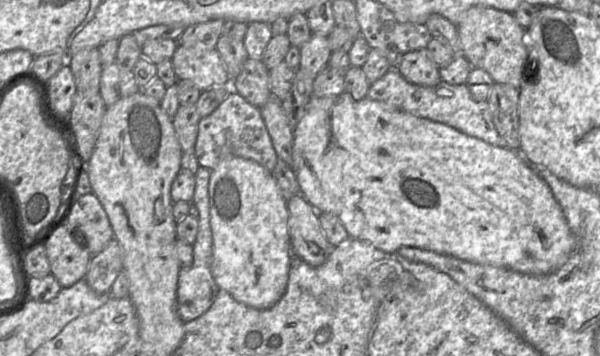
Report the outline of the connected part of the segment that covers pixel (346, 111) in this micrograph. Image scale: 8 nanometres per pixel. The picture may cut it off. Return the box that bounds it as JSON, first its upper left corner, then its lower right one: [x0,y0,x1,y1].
[292,91,577,275]

